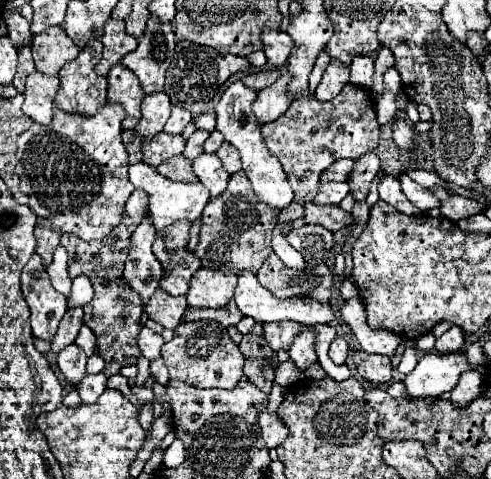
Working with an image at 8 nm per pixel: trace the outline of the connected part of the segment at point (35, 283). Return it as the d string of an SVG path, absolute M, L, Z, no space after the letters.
M32 254L22 270L22 292L32 312L32 334L40 340L52 340L58 322L66 312L68 300L50 284L46 268L42 266L42 258L38 254Z

